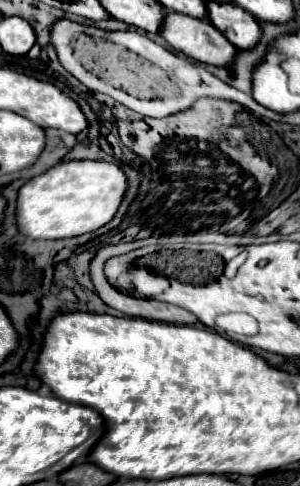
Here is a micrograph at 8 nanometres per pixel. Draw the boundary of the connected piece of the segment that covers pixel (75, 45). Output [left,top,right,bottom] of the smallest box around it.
[50,18,284,122]

